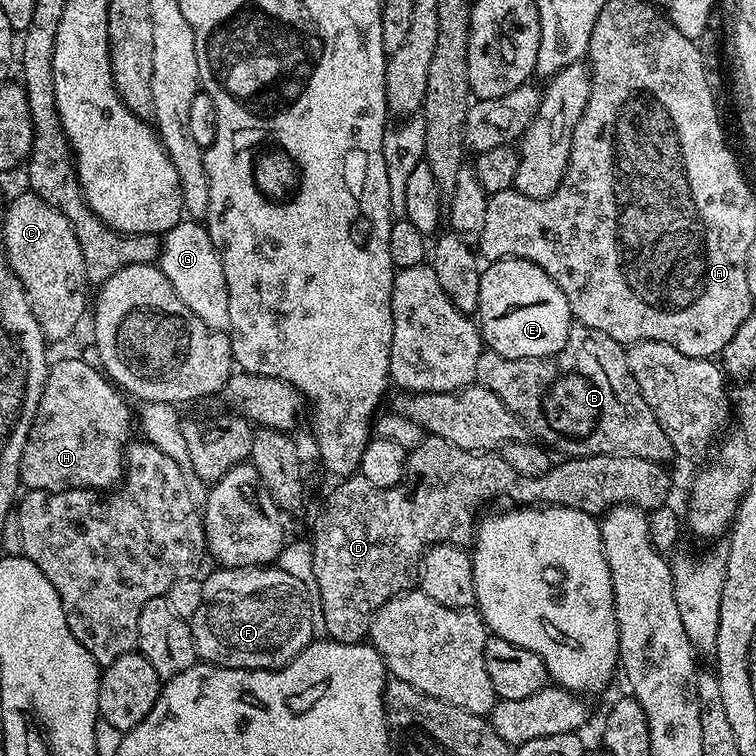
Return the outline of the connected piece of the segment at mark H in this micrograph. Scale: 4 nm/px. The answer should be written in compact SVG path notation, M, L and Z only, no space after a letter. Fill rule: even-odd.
M68 356L51 365L42 402L52 411L42 406L36 411L20 459L20 482L25 489L34 492L65 492L71 488L108 490L121 483L126 471L126 449L130 443L128 435L132 428L134 432L134 416L128 413L129 401L125 393L95 363L92 364L76 356Z

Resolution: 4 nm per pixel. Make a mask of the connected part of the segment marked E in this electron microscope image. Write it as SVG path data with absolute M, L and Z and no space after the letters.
M493 260L480 274L478 327L483 343L507 360L538 360L562 351L574 327L572 306L562 290L529 260Z

